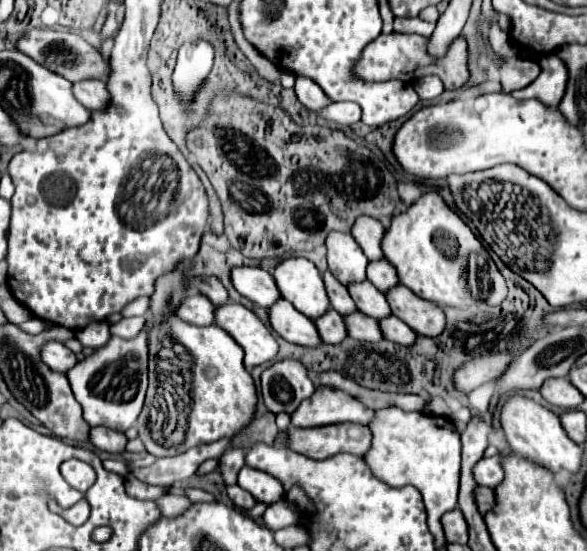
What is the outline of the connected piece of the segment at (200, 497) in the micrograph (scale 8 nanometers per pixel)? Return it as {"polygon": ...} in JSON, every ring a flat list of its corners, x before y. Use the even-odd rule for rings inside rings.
{"polygon":[[186,487,184,489,184,495,190,499,190,501,212,501,214,495,202,491,202,489,194,489,194,487]]}

